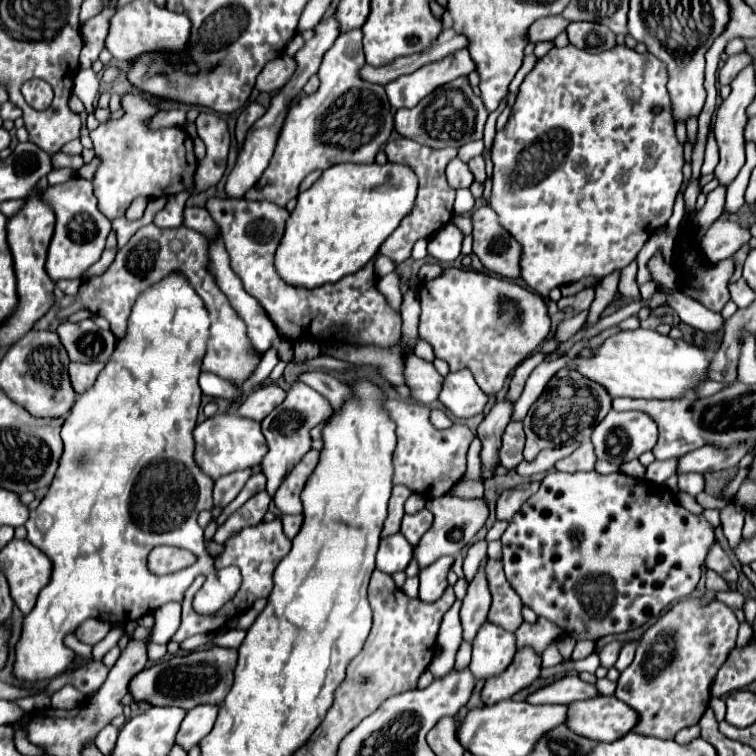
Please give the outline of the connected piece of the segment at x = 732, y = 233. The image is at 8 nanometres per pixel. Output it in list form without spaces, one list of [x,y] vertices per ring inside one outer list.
[[[714,222],[700,244],[700,254],[716,264],[732,256],[742,244],[750,240],[750,232],[740,228],[736,222]]]

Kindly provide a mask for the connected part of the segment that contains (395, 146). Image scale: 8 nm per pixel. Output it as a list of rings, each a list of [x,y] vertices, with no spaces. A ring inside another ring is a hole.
[[[398,138],[398,140],[390,140],[386,144],[386,156],[390,162],[398,162],[398,164],[406,164],[410,166],[416,176],[418,176],[418,198],[416,198],[416,208],[412,210],[412,214],[408,214],[408,218],[404,218],[404,222],[400,222],[400,226],[386,238],[384,246],[380,246],[380,254],[392,258],[394,262],[402,262],[406,258],[410,258],[412,246],[418,238],[430,238],[434,236],[434,232],[438,232],[444,224],[450,222],[452,218],[452,204],[454,204],[454,192],[444,176],[444,168],[448,166],[448,162],[452,158],[456,158],[456,148],[442,148],[442,150],[434,150],[428,146],[422,146],[418,142],[412,142],[408,138]]]

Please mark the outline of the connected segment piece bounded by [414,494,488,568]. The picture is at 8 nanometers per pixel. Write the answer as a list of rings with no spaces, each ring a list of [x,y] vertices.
[[[442,496],[436,500],[428,500],[426,508],[432,510],[434,514],[434,522],[430,526],[430,530],[424,534],[424,538],[420,540],[420,544],[414,548],[414,556],[422,566],[428,566],[430,562],[436,562],[442,556],[448,554],[458,554],[462,552],[470,540],[476,536],[476,532],[484,526],[486,518],[488,518],[488,502],[486,498],[474,498],[474,500],[464,500],[464,498],[456,498],[456,496]]]

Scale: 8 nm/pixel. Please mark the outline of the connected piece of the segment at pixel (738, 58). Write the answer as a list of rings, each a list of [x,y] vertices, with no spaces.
[[[746,50],[740,52],[740,54],[728,56],[724,68],[722,68],[720,74],[718,74],[718,82],[720,82],[720,84],[730,84],[730,82],[738,76],[738,72],[744,70],[750,62],[752,62],[752,56],[750,56]]]

